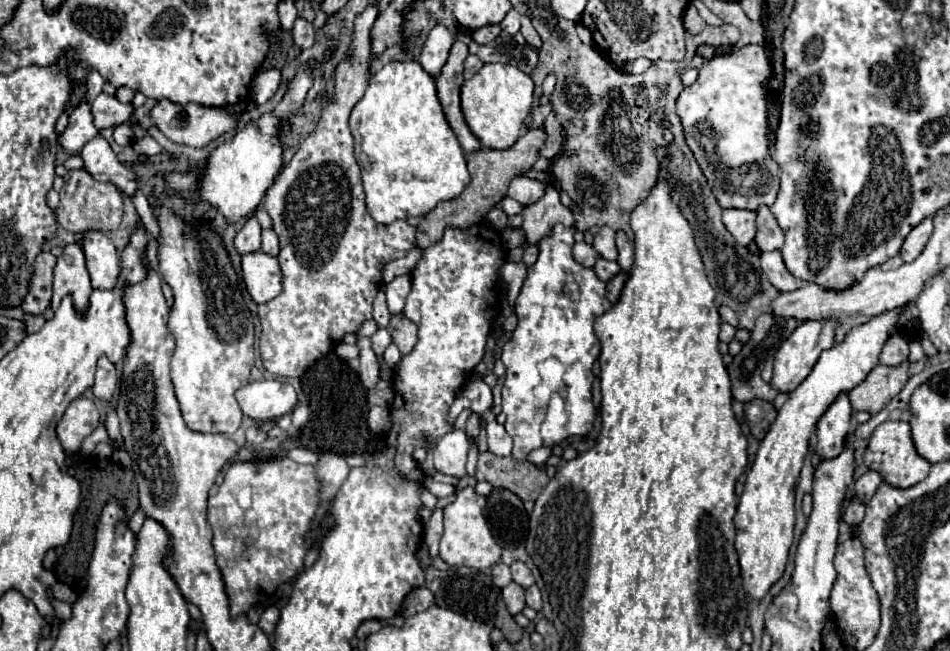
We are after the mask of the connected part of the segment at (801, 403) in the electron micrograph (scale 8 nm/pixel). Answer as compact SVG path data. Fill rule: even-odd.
M907 302L895 310L873 316L865 324L853 326L839 344L823 350L811 374L797 386L797 390L789 394L789 400L779 408L775 422L769 426L765 438L761 440L735 514L735 548L739 552L743 588L749 600L761 600L769 592L771 584L775 584L785 570L787 552L793 542L797 482L817 420L825 414L825 410L835 402L839 394L853 390L867 378L867 374L879 362L883 344L887 342L887 338L891 338L891 334L895 334L899 316L911 304L913 302Z

